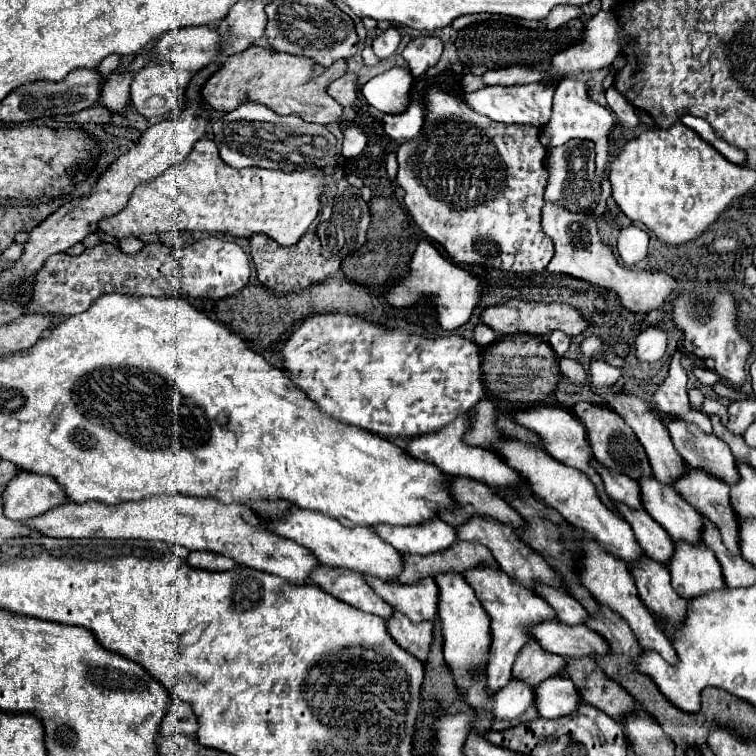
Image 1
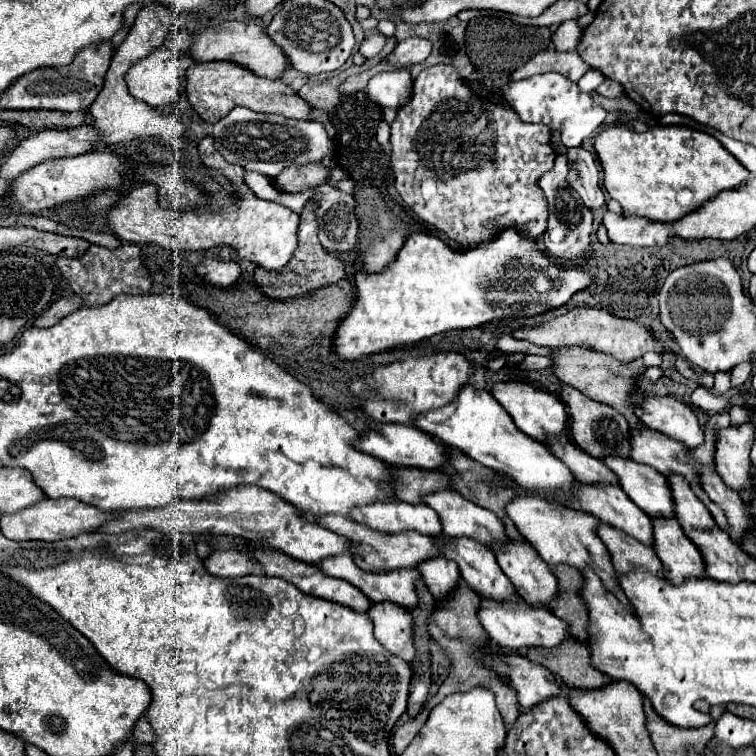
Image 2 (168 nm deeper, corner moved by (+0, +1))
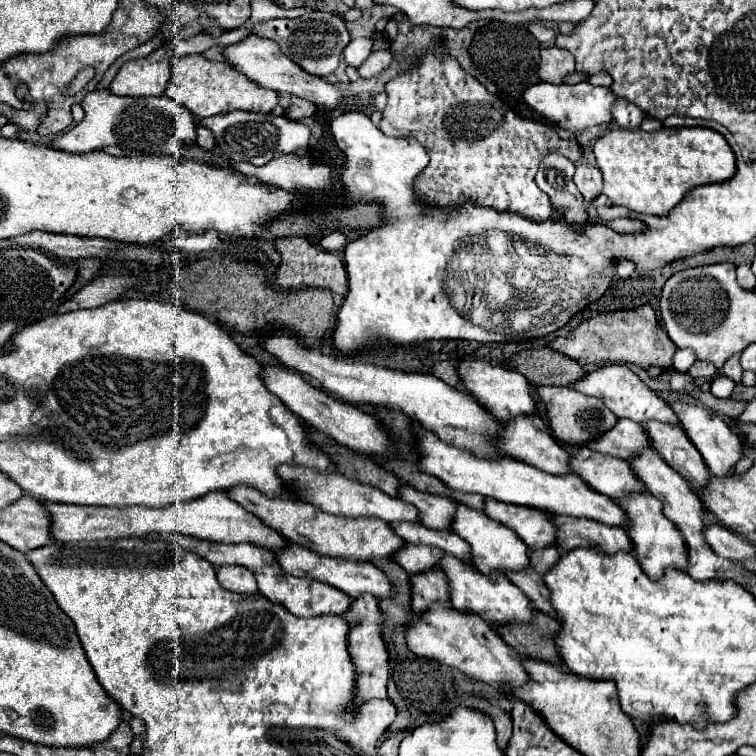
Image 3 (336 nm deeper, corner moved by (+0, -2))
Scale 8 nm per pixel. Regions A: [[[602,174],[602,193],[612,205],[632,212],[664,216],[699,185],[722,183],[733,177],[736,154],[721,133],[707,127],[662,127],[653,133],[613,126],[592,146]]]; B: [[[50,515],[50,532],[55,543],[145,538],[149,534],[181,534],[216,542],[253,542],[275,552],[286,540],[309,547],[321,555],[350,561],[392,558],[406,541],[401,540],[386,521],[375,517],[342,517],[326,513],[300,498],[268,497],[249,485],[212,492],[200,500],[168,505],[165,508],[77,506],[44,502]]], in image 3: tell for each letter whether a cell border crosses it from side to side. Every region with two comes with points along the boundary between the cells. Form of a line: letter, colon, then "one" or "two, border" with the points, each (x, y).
A: one
B: two, border (226, 491), (230, 499), (260, 519), (268, 527), (274, 529), (285, 540)

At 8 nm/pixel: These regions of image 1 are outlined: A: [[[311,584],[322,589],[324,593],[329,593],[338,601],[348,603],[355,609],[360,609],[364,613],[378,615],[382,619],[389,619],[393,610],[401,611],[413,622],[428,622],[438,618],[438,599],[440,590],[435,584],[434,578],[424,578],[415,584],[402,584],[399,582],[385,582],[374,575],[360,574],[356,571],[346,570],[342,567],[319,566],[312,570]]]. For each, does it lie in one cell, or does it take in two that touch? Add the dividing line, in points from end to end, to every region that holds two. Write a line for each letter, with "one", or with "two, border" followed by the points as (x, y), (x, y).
A: two, border (362, 574), (361, 576), (368, 586), (393, 609)

